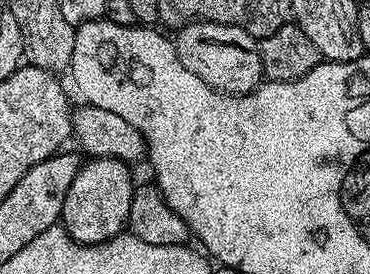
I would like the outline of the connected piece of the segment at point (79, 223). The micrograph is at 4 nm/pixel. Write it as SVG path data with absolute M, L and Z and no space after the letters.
M90 158L82 162L75 181L71 181L71 189L63 197L60 226L65 228L77 243L95 245L105 243L126 230L135 180L130 164L118 159Z

